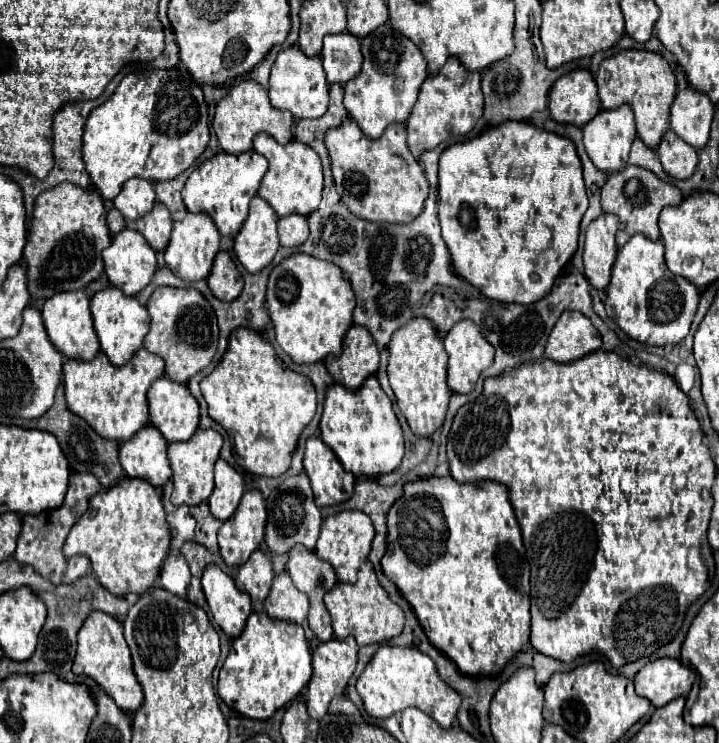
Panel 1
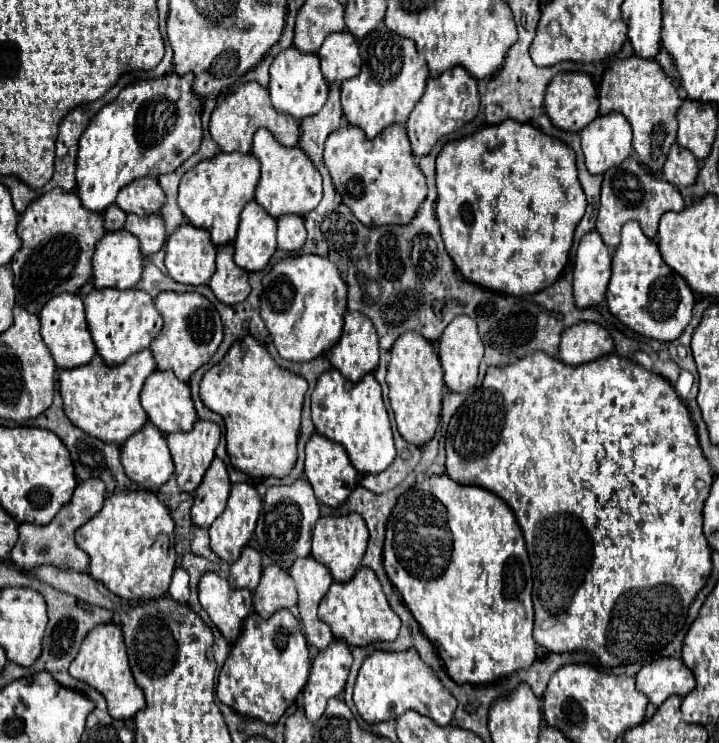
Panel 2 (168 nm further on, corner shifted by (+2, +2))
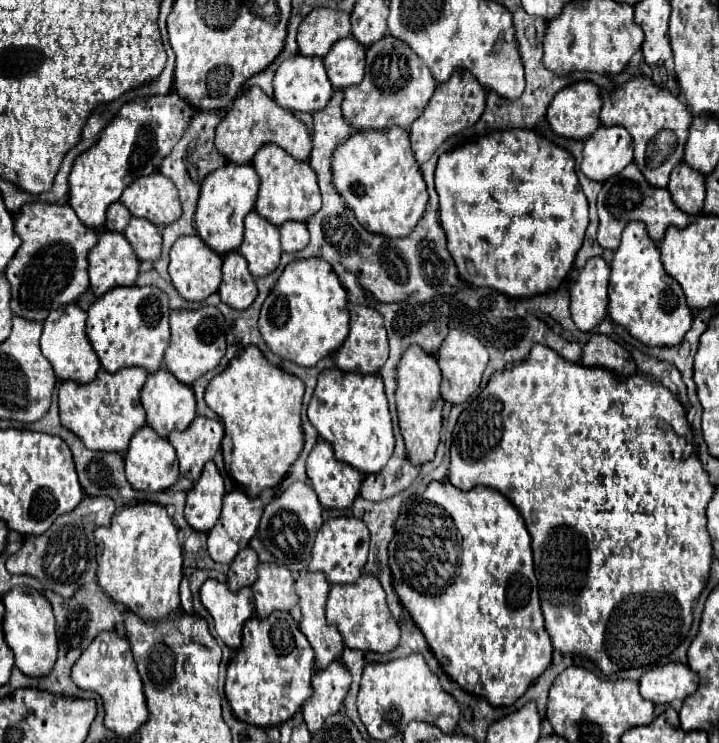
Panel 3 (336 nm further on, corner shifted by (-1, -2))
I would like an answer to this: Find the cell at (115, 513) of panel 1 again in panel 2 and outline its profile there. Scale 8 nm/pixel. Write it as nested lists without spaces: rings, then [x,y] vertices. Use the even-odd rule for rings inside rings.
[[[126,489],[110,495],[100,513],[76,531],[76,545],[90,557],[90,575],[120,599],[156,599],[168,591],[176,563],[174,521],[156,493]]]

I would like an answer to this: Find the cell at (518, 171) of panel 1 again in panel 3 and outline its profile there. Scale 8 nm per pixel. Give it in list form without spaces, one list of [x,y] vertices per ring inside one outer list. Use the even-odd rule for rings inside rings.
[[[513,129],[495,130],[473,143],[467,143],[463,147],[447,151],[439,157],[439,163],[435,169],[435,189],[439,193],[439,215],[441,215],[441,225],[445,229],[445,235],[447,235],[447,249],[457,263],[459,275],[467,283],[479,285],[479,287],[493,287],[509,297],[533,297],[533,295],[545,295],[549,291],[555,291],[561,285],[561,281],[565,279],[565,275],[569,273],[569,269],[573,267],[575,255],[581,249],[585,229],[589,223],[587,199],[585,199],[585,193],[579,187],[579,181],[575,175],[573,155],[569,151],[553,145],[545,137],[541,137],[533,131],[521,131],[521,129],[515,129],[515,131]]]

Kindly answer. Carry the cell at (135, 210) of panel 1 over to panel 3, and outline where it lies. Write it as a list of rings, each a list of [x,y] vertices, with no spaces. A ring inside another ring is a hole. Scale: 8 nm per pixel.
[[[161,171],[135,179],[121,195],[121,203],[133,217],[143,217],[155,225],[171,225],[181,217],[179,193]]]

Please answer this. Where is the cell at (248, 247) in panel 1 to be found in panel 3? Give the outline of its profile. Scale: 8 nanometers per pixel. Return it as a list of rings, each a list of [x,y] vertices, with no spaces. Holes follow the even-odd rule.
[[[251,211],[245,219],[245,239],[239,251],[247,259],[249,273],[253,277],[269,275],[277,269],[281,259],[279,229]]]

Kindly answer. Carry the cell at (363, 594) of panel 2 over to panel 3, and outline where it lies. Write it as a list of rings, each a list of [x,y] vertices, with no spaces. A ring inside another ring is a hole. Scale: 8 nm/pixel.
[[[363,573],[353,585],[333,585],[327,601],[327,621],[337,625],[343,635],[343,641],[351,649],[389,653],[399,643],[399,625],[391,617],[389,607],[385,603],[385,591],[375,575]]]

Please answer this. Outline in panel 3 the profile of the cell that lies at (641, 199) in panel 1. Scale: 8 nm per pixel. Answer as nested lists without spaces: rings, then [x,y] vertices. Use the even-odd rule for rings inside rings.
[[[635,163],[627,165],[619,175],[607,179],[601,187],[601,193],[597,197],[597,213],[599,213],[599,233],[597,233],[597,241],[603,249],[611,249],[615,251],[619,247],[619,241],[621,241],[621,233],[623,233],[623,227],[629,223],[629,221],[643,221],[647,225],[647,231],[649,231],[649,237],[653,241],[661,241],[667,227],[677,227],[677,229],[683,229],[685,225],[689,225],[689,215],[685,215],[683,211],[679,211],[675,207],[675,203],[671,201],[669,197],[669,191],[667,189],[659,189],[659,187],[651,187],[641,171],[637,169]]]

